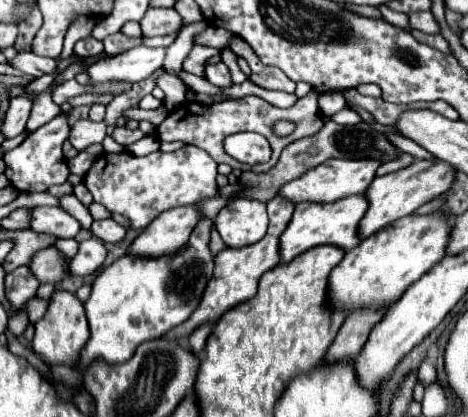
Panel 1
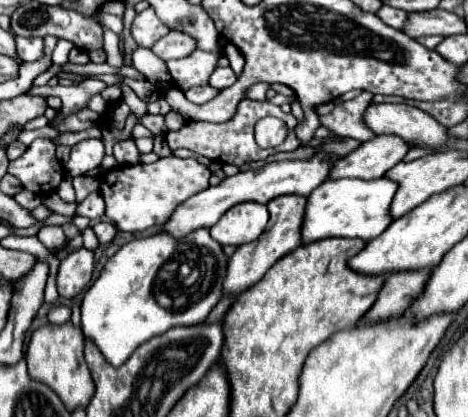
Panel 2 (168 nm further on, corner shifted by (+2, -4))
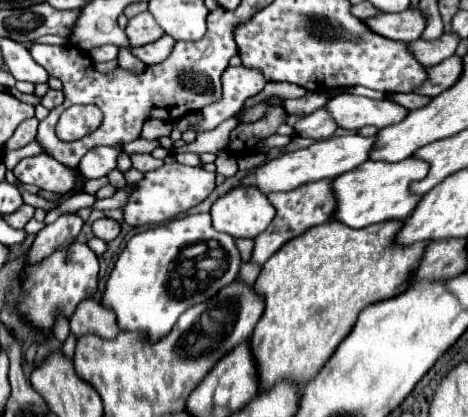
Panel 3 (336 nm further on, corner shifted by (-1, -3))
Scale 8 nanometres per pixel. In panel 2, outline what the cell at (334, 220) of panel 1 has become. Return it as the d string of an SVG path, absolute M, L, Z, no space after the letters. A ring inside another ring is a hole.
M338 178L326 180L320 184L310 196L302 226L302 240L304 244L316 242L322 238L362 238L372 240L380 236L392 222L390 216L390 202L398 190L390 178L376 178L376 180L360 180L360 178Z

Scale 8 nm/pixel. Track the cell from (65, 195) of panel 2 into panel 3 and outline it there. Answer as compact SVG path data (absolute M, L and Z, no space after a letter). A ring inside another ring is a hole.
M84 192L77 193L64 200L57 208L48 212L44 222L46 225L48 225L54 222L60 215L64 213L76 213L82 208L91 207L96 200L97 198L95 195Z

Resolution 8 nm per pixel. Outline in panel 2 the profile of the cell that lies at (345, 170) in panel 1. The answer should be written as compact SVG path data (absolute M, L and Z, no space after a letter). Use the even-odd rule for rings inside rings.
M392 134L374 136L372 140L362 142L358 150L336 162L330 178L380 178L392 166L402 162L408 150L410 144L404 138L396 138Z

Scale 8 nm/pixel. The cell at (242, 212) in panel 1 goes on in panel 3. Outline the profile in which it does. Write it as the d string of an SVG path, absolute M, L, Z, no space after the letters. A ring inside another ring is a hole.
M237 187L219 197L211 207L213 229L231 237L255 239L275 217L273 205L253 187Z

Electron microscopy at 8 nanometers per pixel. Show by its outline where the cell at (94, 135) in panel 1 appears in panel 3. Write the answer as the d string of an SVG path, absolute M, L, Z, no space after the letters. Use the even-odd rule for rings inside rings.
M93 147L83 155L77 169L87 179L103 177L117 167L117 155L119 155L119 149L115 147Z

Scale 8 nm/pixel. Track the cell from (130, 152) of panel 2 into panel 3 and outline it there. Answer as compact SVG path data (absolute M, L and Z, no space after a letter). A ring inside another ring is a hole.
M131 153L129 157L131 157L131 161L133 161L133 167L139 169L139 171L143 171L143 173L153 171L153 169L159 169L159 167L163 165L161 159L151 157L149 153Z

